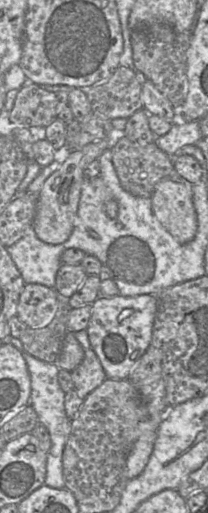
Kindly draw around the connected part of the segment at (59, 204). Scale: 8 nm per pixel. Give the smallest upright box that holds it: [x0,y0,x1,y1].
[34,140,109,244]

